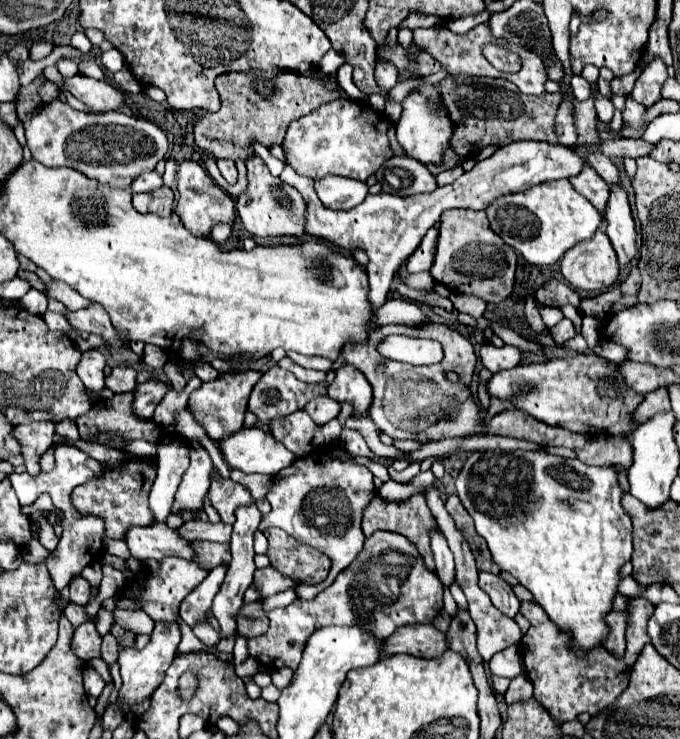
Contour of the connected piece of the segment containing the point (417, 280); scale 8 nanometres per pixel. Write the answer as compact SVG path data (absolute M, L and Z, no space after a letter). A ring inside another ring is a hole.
M406 260L400 264L396 274L406 282L406 286L414 290L434 290L434 278L428 272L418 272L418 274L406 272Z

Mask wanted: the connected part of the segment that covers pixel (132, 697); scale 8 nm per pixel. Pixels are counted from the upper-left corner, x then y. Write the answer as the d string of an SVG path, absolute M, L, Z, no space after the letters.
M176 620L174 622L156 622L154 630L150 634L150 642L142 650L134 650L134 652L122 652L120 650L118 664L120 664L120 674L122 674L122 688L120 688L118 696L124 698L126 712L130 710L130 704L142 702L164 680L164 674L176 656L176 648L180 644L180 638L182 638L180 624Z

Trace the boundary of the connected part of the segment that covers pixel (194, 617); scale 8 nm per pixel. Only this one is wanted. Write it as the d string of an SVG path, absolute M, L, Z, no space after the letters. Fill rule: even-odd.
M220 564L214 570L210 570L210 574L206 576L206 580L192 594L188 594L182 600L182 604L180 604L180 618L190 628L194 628L196 624L208 622L208 612L212 608L212 600L214 600L220 584L224 580L226 570L228 570L226 564Z

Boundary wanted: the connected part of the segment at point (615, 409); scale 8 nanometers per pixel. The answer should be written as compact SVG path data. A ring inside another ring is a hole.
M592 352L566 358L554 358L544 364L520 364L512 370L502 370L488 382L488 394L500 400L510 400L534 418L560 426L572 432L626 436L634 424L634 410L644 400L642 394L626 386L624 376L618 372L618 364L608 362ZM512 384L532 384L528 394L514 396Z

